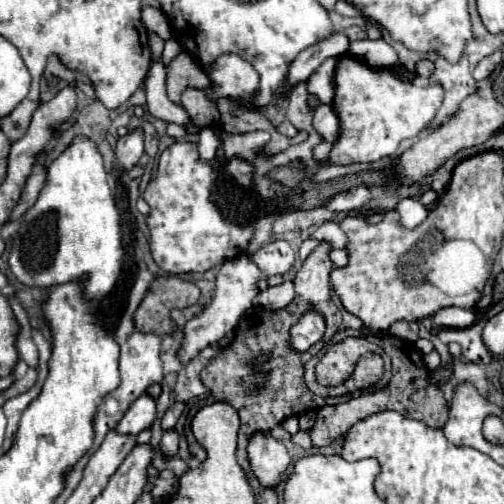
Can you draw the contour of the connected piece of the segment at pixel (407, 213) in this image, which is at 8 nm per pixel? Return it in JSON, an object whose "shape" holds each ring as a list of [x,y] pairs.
{"shape":[[[412,197],[400,199],[398,205],[396,205],[396,211],[400,213],[402,225],[408,227],[408,229],[418,227],[428,217],[428,207],[424,207],[418,199],[412,199]]]}

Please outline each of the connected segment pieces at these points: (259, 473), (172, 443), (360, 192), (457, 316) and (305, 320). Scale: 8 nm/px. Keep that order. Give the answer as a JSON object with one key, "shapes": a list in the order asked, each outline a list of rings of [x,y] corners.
{"shapes":[[[[258,433],[248,443],[248,459],[252,473],[262,487],[274,489],[290,465],[290,455],[282,441],[274,439],[270,433]]],[[[170,429],[162,435],[160,453],[162,453],[164,459],[172,459],[174,455],[178,455],[178,433],[174,429]]],[[[360,185],[354,187],[346,193],[340,193],[328,201],[330,211],[352,211],[352,209],[362,209],[364,205],[370,203],[370,189]]],[[[460,307],[442,309],[432,317],[432,323],[436,327],[470,327],[474,321],[476,313],[472,309],[460,309]]],[[[310,311],[310,315],[304,315],[292,329],[290,329],[290,345],[298,351],[308,351],[318,337],[324,335],[324,323],[320,315],[314,315],[314,311]]]]}

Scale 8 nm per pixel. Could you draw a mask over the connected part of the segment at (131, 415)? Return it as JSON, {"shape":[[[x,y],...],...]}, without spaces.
{"shape":[[[144,393],[142,397],[138,397],[130,405],[130,409],[126,411],[126,415],[118,423],[116,433],[122,433],[122,435],[142,433],[142,431],[146,431],[146,429],[152,427],[154,419],[156,419],[156,401],[150,395]]]}

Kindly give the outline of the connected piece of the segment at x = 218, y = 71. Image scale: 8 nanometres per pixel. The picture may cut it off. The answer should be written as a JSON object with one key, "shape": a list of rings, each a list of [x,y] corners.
{"shape":[[[238,55],[218,57],[214,67],[206,73],[214,83],[214,87],[206,89],[206,95],[214,101],[220,97],[232,97],[240,99],[244,105],[250,105],[248,97],[258,91],[258,73]]]}

